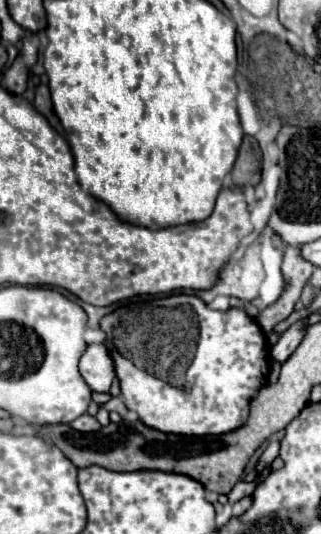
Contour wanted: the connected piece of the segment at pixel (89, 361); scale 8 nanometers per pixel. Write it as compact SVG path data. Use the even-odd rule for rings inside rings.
M89 344L81 356L79 370L93 392L109 392L111 382L115 380L113 358L109 358L105 344Z

